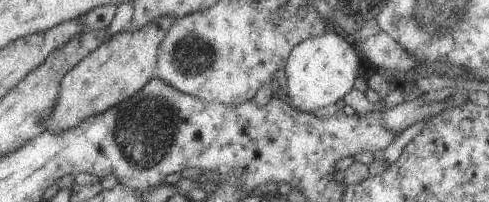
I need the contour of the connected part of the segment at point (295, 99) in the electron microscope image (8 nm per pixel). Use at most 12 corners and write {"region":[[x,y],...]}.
{"region":[[336,30],[299,42],[286,100],[326,113],[352,89],[360,58]]}

